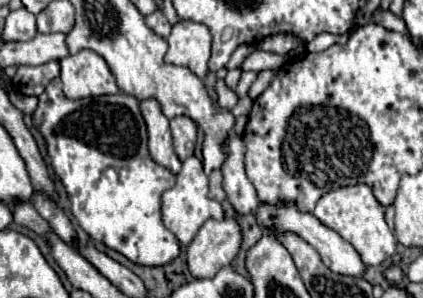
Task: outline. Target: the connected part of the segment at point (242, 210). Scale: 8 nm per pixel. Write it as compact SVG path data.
M236 136L226 144L228 158L222 166L224 174L224 192L228 196L228 202L234 206L234 210L244 216L244 214L254 214L258 206L256 190L252 182L246 178L244 172L244 144L242 138Z

